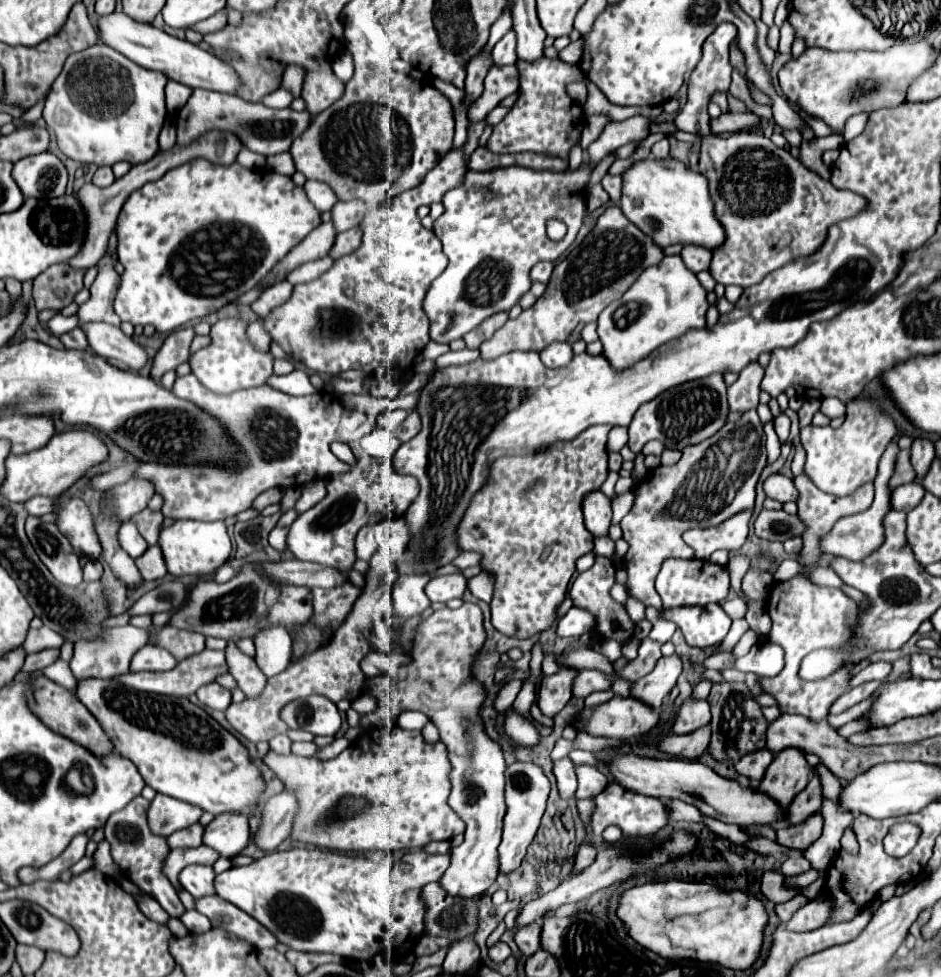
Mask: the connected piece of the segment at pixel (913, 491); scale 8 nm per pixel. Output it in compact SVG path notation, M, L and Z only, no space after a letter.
M913 481L909 485L901 485L901 487L893 489L893 493L891 493L891 505L893 505L893 509L907 513L907 511L911 511L913 507L917 507L921 503L923 495L925 495L923 485Z

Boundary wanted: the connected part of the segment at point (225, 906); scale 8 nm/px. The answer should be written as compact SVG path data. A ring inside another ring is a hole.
M215 895L195 899L195 911L209 917L213 927L227 929L227 931L247 939L249 943L253 943L257 949L277 945L277 937L273 937L273 933L269 933L269 929L259 925L257 919L249 917L245 911L237 909L229 901L223 901Z

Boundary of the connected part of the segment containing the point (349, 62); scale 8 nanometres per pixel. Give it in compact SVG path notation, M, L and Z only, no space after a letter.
M343 53L333 61L333 73L339 81L347 83L353 77L353 59L351 53Z

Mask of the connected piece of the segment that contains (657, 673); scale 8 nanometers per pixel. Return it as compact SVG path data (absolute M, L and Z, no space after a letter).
M675 653L669 657L661 657L649 675L641 677L631 685L631 695L641 701L647 701L647 705L651 707L661 709L663 699L675 687L681 671L683 671L683 663Z

